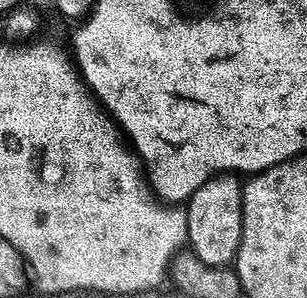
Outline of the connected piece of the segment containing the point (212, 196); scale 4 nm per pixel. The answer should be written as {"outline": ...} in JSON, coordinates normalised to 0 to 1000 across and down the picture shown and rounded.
{"outline":[[[713,581],[638,634],[603,685],[612,815],[629,852],[674,889],[749,889],[765,879],[788,792],[788,631],[765,591]]]}

